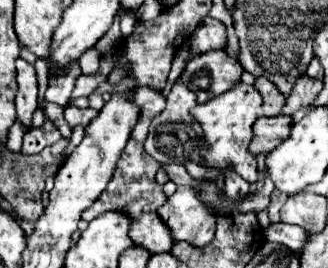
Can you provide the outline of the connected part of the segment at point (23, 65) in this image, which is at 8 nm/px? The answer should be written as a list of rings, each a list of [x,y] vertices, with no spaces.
[[[16,61],[18,69],[18,91],[16,91],[16,121],[22,127],[32,127],[32,113],[38,109],[38,81],[36,71],[26,61]]]

